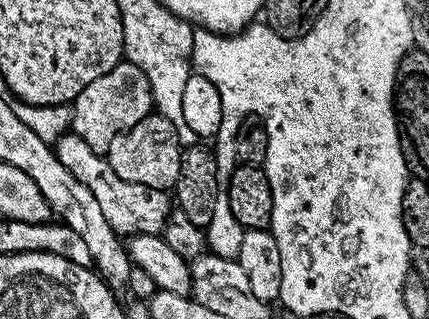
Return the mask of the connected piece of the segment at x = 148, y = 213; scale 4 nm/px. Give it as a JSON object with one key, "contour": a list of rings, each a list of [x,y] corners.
{"contour":[[[61,135],[54,144],[54,150],[58,161],[94,194],[107,222],[118,235],[123,231],[138,235],[160,235],[163,232],[174,208],[168,191],[134,185],[134,181],[122,181],[122,177],[110,167],[107,158],[101,152],[90,149],[90,145],[86,145],[86,141],[77,135]]]}

